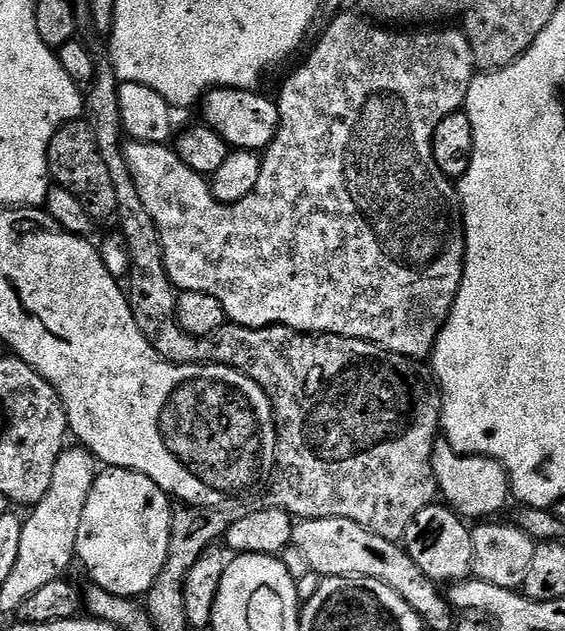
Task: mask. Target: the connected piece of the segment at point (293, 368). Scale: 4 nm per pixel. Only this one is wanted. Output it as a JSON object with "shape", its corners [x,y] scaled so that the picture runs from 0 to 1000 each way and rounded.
{"shape":[[[177,92],[168,103],[168,122],[158,133],[161,146],[156,143],[150,151],[150,189],[168,206],[179,255],[193,261],[193,281],[200,281],[200,300],[207,300],[207,355],[218,365],[225,404],[232,409],[232,455],[225,461],[225,474],[232,479],[235,502],[250,528],[257,528],[264,547],[271,547],[274,558],[292,572],[389,575],[434,591],[462,610],[480,637],[487,685],[494,694],[494,761],[478,791],[485,802],[501,805],[524,824],[616,823],[632,826],[632,832],[646,832],[683,854],[712,856],[724,832],[731,832],[731,819],[738,819],[745,807],[765,802],[779,783],[777,764],[766,750],[766,718],[781,689],[784,629],[765,583],[754,574],[683,556],[644,537],[559,531],[520,525],[517,518],[421,518],[404,510],[363,534],[327,528],[310,501],[317,469],[292,426],[278,357],[271,344],[264,344],[264,331],[257,331],[250,320],[225,252],[218,247],[221,216],[211,135],[195,92]]]}

